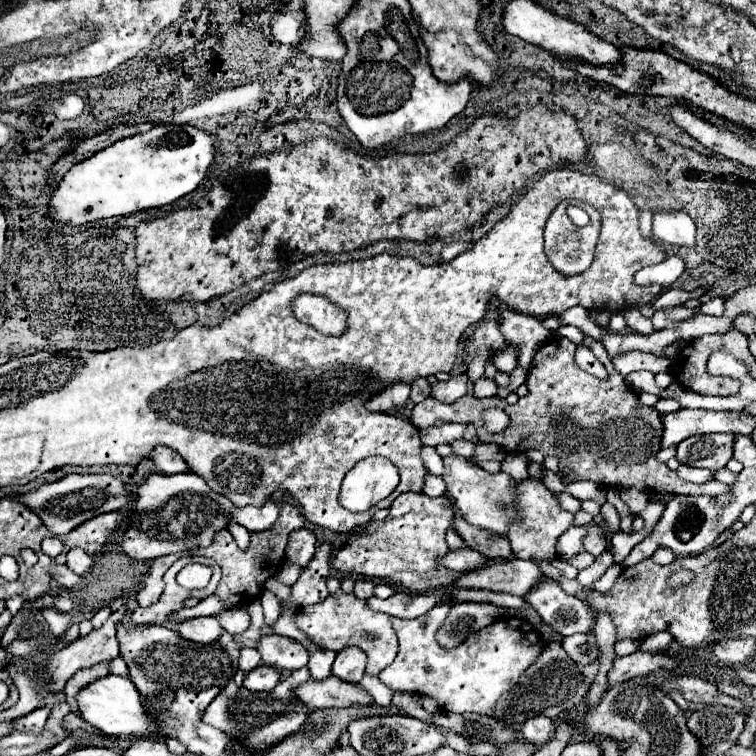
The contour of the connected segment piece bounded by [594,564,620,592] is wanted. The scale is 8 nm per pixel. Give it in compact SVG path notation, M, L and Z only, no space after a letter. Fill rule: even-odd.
M614 564L614 566L612 566L596 584L594 584L594 590L598 590L598 592L610 592L612 586L616 584L618 576L620 576L620 568Z

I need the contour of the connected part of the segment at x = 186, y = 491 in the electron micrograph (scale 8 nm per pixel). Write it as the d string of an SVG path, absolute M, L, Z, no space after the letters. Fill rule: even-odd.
M194 472L164 476L152 474L140 488L134 506L132 522L124 534L122 548L130 558L154 560L172 552L184 552L200 546L210 546L214 534L228 528L230 522L242 524L250 534L270 530L280 516L280 506L268 500L264 506L244 506L236 508L226 496L216 494L208 484Z

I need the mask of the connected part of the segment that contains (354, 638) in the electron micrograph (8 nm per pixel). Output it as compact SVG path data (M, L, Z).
M336 592L328 596L324 602L306 606L298 610L298 628L320 648L340 652L348 646L358 646L368 654L368 674L380 674L386 666L390 666L398 652L398 640L390 624L390 616L384 612L376 612L366 606L364 600L358 600L354 594Z

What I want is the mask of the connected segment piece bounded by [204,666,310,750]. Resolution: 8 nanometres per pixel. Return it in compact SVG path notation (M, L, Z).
M304 666L300 670L294 670L286 680L282 680L272 692L250 692L246 688L240 688L230 680L228 686L210 702L210 706L204 712L204 722L208 722L214 728L220 728L222 732L230 736L238 736L246 740L246 746L254 750L264 750L266 746L274 746L282 738L298 732L310 714L308 708L304 708L294 696L292 688L300 682L306 682L310 678L310 670Z

